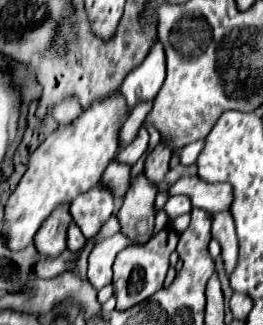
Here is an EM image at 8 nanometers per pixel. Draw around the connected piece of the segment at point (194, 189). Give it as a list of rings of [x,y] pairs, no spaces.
[[[181,176],[169,190],[169,194],[185,194],[191,198],[191,204],[207,210],[209,214],[229,210],[231,206],[231,186],[229,184],[209,184],[199,176]]]

